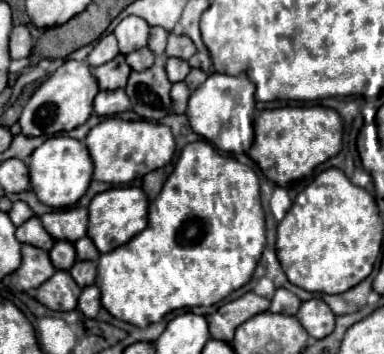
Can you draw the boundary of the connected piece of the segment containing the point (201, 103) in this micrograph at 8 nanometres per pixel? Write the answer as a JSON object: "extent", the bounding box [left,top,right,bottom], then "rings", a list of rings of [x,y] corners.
{"extent":[186,74,256,154],"rings":[[[210,74],[208,80],[198,86],[190,100],[186,116],[196,134],[214,144],[218,150],[228,154],[244,154],[254,140],[252,118],[254,118],[254,92],[256,86],[246,76],[228,76],[228,74]]]}

